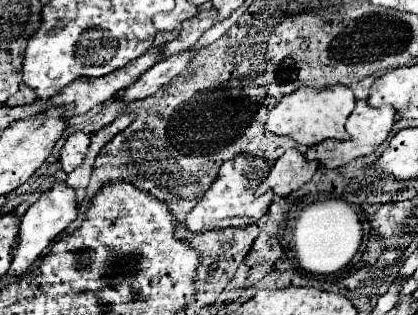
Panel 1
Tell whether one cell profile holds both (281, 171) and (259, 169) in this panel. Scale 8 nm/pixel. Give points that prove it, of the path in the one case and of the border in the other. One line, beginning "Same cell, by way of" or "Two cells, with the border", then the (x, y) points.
Two cells, with the border (261, 189), (263, 181), (267, 179), (269, 173), (271, 172), (272, 163)

